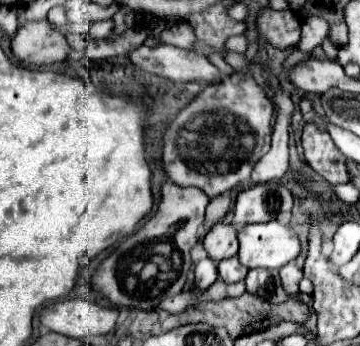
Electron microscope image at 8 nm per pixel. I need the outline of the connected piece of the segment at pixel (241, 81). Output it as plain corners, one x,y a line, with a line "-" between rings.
233,73
231,77
223,79
221,83
205,87
197,97
193,97
169,123
163,135
163,169
167,177
179,187
199,187
211,199
231,191
241,181
247,181
255,163
267,153
273,135
273,103
267,99
265,89
257,85
253,77

